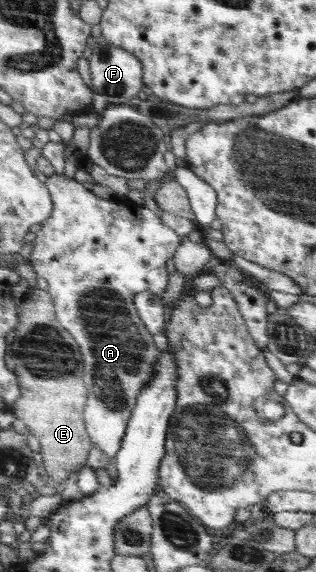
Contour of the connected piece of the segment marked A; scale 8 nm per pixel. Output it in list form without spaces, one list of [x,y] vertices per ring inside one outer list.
[[[64,174],[48,176],[46,184],[52,193],[53,211],[36,232],[30,263],[48,283],[61,326],[82,343],[88,388],[85,428],[93,445],[114,459],[142,389],[156,377],[161,352],[139,318],[133,299],[143,291],[162,294],[167,289],[166,261],[180,246],[180,237],[152,210],[144,206],[130,209],[118,201],[100,199]]]

